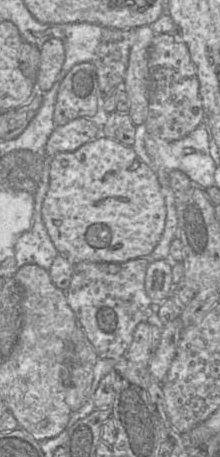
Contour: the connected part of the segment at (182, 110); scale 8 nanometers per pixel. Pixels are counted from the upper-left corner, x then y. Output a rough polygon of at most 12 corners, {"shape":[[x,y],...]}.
{"shape":[[155,34],[144,130],[173,142],[202,122],[187,45]]}

